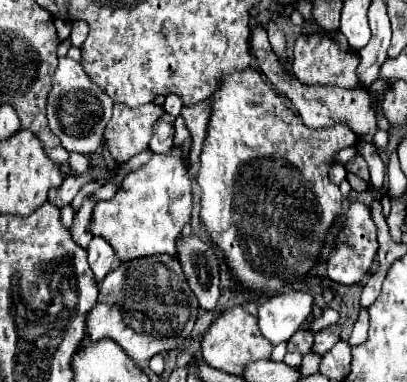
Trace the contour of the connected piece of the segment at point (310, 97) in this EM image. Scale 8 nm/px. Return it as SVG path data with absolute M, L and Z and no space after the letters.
M256 28L252 32L252 56L256 58L258 62L258 68L260 72L268 78L268 82L276 88L276 92L288 96L294 104L294 108L298 110L298 114L302 116L302 122L308 126L308 128L330 128L338 122L346 124L360 142L372 142L374 138L374 132L376 132L376 112L374 108L370 106L370 94L362 88L354 88L354 90L344 90L344 88L334 88L334 86L318 86L318 88L310 88L310 86L304 86L304 84L298 84L296 78L286 78L286 74L282 72L280 64L278 64L278 58L274 56L272 48L270 48L270 42L268 42L268 34L264 28Z

